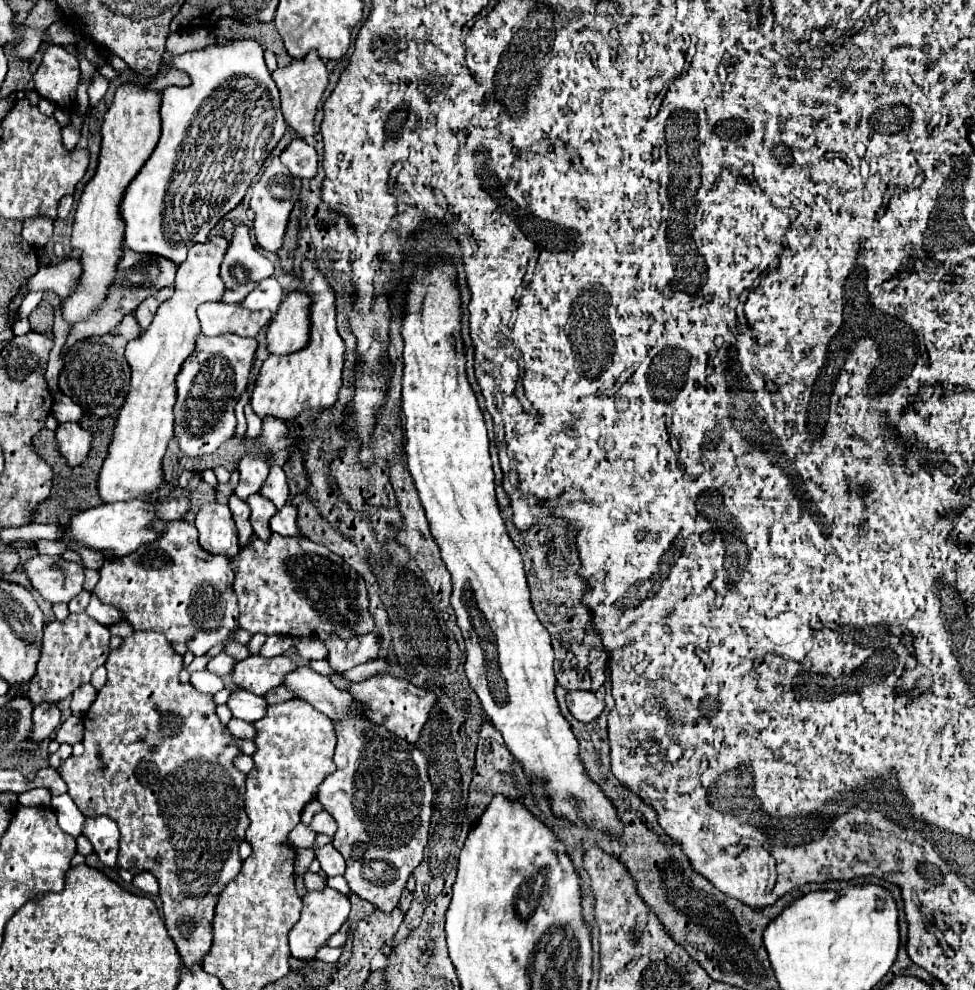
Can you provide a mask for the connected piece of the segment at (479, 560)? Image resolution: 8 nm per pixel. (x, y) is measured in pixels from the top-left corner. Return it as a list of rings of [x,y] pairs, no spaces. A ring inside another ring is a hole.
[[[444,264],[444,266],[436,266],[436,268],[416,268],[414,270],[414,280],[410,284],[410,294],[406,296],[406,316],[402,320],[402,338],[404,338],[404,380],[402,380],[402,414],[404,414],[404,434],[406,434],[406,462],[408,462],[408,470],[414,478],[414,484],[416,484],[416,490],[418,490],[418,496],[420,496],[420,502],[426,510],[426,518],[430,522],[430,530],[432,530],[432,536],[440,548],[440,554],[442,554],[442,560],[452,576],[452,598],[450,598],[450,604],[456,612],[456,622],[462,630],[462,636],[464,636],[464,642],[466,642],[466,664],[464,664],[464,670],[466,670],[466,678],[472,686],[472,690],[478,694],[480,698],[480,704],[486,712],[486,716],[490,718],[490,722],[494,724],[494,728],[502,734],[504,742],[506,742],[506,748],[512,752],[512,756],[522,764],[524,772],[528,778],[536,778],[544,784],[544,794],[548,798],[548,804],[552,808],[552,814],[556,818],[562,818],[566,822],[572,822],[572,824],[578,824],[582,826],[584,822],[588,822],[588,826],[600,830],[602,834],[610,836],[610,838],[620,838],[622,836],[622,822],[618,822],[618,810],[614,806],[614,802],[604,796],[604,792],[600,790],[600,786],[586,774],[584,770],[584,764],[582,764],[582,758],[580,758],[580,746],[578,746],[578,740],[576,736],[572,734],[570,730],[570,724],[564,720],[564,716],[560,714],[560,708],[558,708],[558,702],[556,702],[556,696],[554,696],[554,688],[556,688],[556,676],[554,676],[554,650],[550,646],[550,634],[546,632],[546,628],[542,626],[542,622],[538,622],[538,616],[534,614],[532,610],[532,602],[530,602],[530,590],[528,590],[528,582],[526,582],[526,572],[524,572],[524,566],[522,566],[522,556],[518,552],[518,548],[512,544],[508,532],[506,532],[506,526],[504,526],[504,520],[500,516],[500,508],[498,508],[498,502],[496,502],[496,494],[494,494],[494,472],[492,472],[492,460],[490,460],[490,454],[488,454],[488,436],[486,436],[486,424],[484,424],[484,418],[482,418],[482,412],[478,408],[478,400],[466,380],[466,370],[464,370],[464,346],[462,346],[462,340],[460,340],[460,292],[456,288],[456,272],[450,264]],[[486,648],[496,648],[496,658],[490,654],[486,654]],[[580,812],[586,812],[584,818],[580,818]]]

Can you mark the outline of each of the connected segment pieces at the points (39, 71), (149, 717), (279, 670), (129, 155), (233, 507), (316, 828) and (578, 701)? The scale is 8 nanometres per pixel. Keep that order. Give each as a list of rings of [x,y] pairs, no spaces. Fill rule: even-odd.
[[[42,34],[40,40],[42,48],[42,62],[34,72],[36,92],[58,106],[72,108],[76,98],[76,84],[80,80],[78,58],[72,56],[64,46],[52,44]]]
[[[134,632],[132,636],[124,638],[124,644],[110,652],[108,660],[106,660],[106,670],[108,670],[108,682],[102,686],[102,690],[98,690],[96,700],[92,702],[92,706],[88,708],[88,712],[84,714],[84,754],[82,756],[70,756],[68,760],[64,760],[58,768],[58,774],[62,776],[62,780],[68,784],[68,794],[72,796],[74,804],[80,808],[80,812],[84,816],[108,816],[112,820],[116,820],[118,828],[120,828],[120,850],[118,850],[118,868],[130,870],[134,874],[148,870],[158,878],[160,884],[160,898],[164,902],[164,922],[166,928],[182,956],[182,962],[186,962],[188,966],[192,962],[202,962],[202,958],[206,956],[210,942],[212,942],[212,912],[214,906],[218,902],[220,892],[226,888],[226,884],[240,872],[242,868],[242,858],[238,854],[238,846],[244,840],[246,828],[250,826],[248,816],[244,812],[244,774],[238,772],[232,766],[232,758],[240,752],[238,746],[234,746],[230,742],[230,732],[228,728],[224,728],[220,724],[220,720],[216,718],[214,712],[214,702],[210,694],[200,694],[194,690],[194,686],[190,684],[182,684],[178,680],[178,674],[182,670],[184,662],[182,656],[176,654],[176,650],[166,642],[166,638],[158,632]]]
[[[284,654],[274,656],[274,658],[250,656],[246,660],[236,662],[230,676],[240,688],[250,690],[252,694],[264,696],[270,688],[280,686],[284,676],[288,672],[292,672],[294,668],[296,668],[296,664]]]
[[[122,86],[116,90],[116,98],[108,108],[102,124],[102,144],[98,156],[98,168],[92,180],[84,186],[80,204],[74,214],[74,230],[72,230],[72,250],[80,252],[82,274],[70,292],[68,298],[60,302],[62,318],[74,326],[86,320],[98,304],[106,302],[106,294],[110,286],[114,286],[114,278],[118,274],[118,262],[122,260],[122,194],[126,186],[136,178],[144,162],[154,152],[160,138],[160,94],[148,92],[142,86]]]
[[[232,494],[228,498],[228,506],[230,506],[230,512],[234,516],[234,522],[236,522],[236,528],[238,528],[238,536],[240,536],[240,544],[244,546],[252,534],[252,526],[250,526],[250,508],[244,500],[238,500],[236,494]]]
[[[318,812],[318,814],[312,818],[310,828],[312,828],[312,832],[316,832],[316,834],[326,834],[326,836],[332,840],[334,830],[336,830],[336,822],[334,822],[334,818],[332,818],[328,812]]]
[[[584,690],[568,692],[566,704],[568,704],[570,714],[580,722],[592,722],[604,710],[604,702],[598,700],[594,692],[584,692]]]

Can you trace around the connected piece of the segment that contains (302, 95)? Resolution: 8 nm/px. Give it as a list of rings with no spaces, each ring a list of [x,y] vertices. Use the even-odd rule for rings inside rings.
[[[314,50],[310,54],[306,54],[306,58],[302,60],[292,60],[288,66],[284,68],[276,68],[272,72],[272,80],[276,82],[278,90],[280,90],[280,100],[282,100],[282,114],[284,120],[306,140],[314,136],[314,116],[316,116],[316,108],[318,102],[322,98],[322,92],[328,86],[328,72],[326,66],[322,62],[322,58],[318,58],[318,54],[314,54]]]

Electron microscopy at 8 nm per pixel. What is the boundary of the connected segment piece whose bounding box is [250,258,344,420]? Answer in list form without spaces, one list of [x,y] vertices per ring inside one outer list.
[[[306,258],[302,262],[300,288],[312,300],[310,314],[308,314],[310,340],[302,350],[294,354],[286,354],[286,356],[270,354],[268,360],[264,360],[250,398],[252,410],[260,418],[274,416],[280,420],[294,420],[304,408],[324,410],[336,402],[336,394],[342,384],[344,342],[336,330],[336,294],[328,278],[322,274],[322,270],[318,270],[314,260]]]

